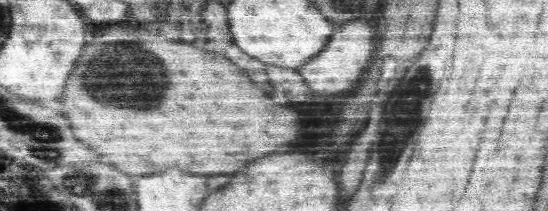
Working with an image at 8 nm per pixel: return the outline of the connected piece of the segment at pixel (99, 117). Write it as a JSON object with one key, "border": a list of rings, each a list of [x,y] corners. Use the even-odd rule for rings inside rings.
{"border":[[[128,25],[126,29],[101,31],[86,47],[68,81],[64,105],[78,139],[108,155],[120,171],[138,175],[168,169],[232,175],[238,169],[228,169],[228,165],[226,169],[216,169],[216,161],[224,159],[228,163],[232,155],[208,155],[206,147],[202,151],[202,147],[190,147],[190,143],[282,145],[292,141],[302,125],[296,109],[272,103],[272,95],[264,87],[256,87],[232,61],[194,49],[190,43],[168,41]],[[204,161],[212,161],[212,167],[204,169]]]}

